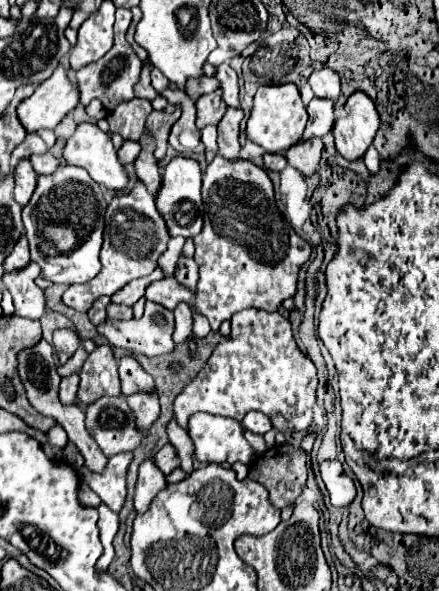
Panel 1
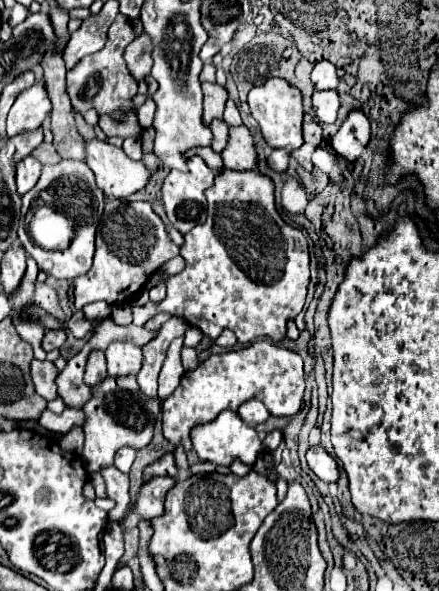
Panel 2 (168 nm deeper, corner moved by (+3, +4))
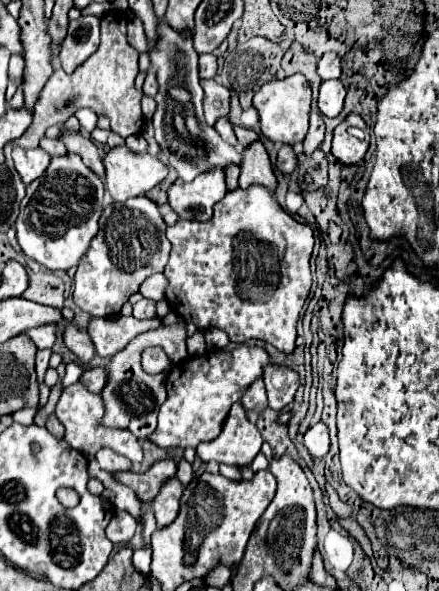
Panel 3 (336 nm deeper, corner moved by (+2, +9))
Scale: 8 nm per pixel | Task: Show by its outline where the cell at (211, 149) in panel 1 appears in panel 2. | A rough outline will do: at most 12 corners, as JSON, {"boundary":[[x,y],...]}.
{"boundary":[[214,120],[212,150],[220,154],[228,144],[228,124]]}

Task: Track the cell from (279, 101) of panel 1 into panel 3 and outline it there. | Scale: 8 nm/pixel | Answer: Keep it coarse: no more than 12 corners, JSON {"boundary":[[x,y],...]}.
{"boundary":[[297,73],[255,93],[261,133],[295,145],[307,135],[311,87]]}

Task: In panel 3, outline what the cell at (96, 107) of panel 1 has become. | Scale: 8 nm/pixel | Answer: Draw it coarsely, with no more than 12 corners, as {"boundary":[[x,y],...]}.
{"boundary":[[79,109],[75,115],[87,133],[97,127],[95,111]]}

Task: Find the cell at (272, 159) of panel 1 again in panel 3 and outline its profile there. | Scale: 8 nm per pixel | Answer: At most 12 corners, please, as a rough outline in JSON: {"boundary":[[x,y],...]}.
{"boundary":[[283,145],[277,156],[277,169],[290,175],[298,166],[291,145]]}

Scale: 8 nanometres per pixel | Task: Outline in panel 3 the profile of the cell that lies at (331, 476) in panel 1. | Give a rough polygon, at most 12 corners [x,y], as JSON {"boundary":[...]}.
{"boundary":[[323,423],[305,433],[305,447],[313,459],[329,453],[329,431]]}

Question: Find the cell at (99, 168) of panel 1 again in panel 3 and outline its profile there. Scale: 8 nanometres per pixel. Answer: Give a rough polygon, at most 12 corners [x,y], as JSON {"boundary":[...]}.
{"boundary":[[113,147],[103,157],[113,201],[145,195],[169,167],[149,153]]}

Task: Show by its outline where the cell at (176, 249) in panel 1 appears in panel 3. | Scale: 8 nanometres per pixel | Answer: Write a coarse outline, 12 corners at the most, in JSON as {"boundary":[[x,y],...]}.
{"boundary":[[143,297],[133,305],[133,317],[153,319],[157,301]]}

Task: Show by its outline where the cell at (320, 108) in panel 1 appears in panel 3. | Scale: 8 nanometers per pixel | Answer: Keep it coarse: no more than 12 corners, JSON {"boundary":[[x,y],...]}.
{"boundary":[[339,79],[323,81],[319,111],[337,117],[343,109],[345,87]]}

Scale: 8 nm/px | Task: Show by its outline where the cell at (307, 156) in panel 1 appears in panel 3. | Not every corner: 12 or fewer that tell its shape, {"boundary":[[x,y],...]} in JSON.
{"boundary":[[317,111],[311,113],[303,153],[311,155],[323,141],[325,123]]}

